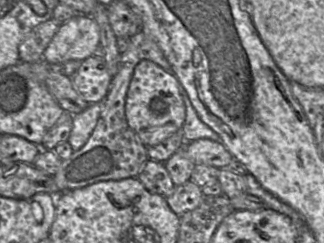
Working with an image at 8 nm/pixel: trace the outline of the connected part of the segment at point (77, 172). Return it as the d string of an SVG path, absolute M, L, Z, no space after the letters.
M143 31L129 37L129 47L120 56L119 69L112 78L109 91L103 101L103 109L87 142L65 160L53 179L60 193L80 189L88 185L107 180L121 180L137 177L149 159L147 147L128 125L125 115L126 95L134 69L141 60L151 60L168 73L172 68L157 43Z

